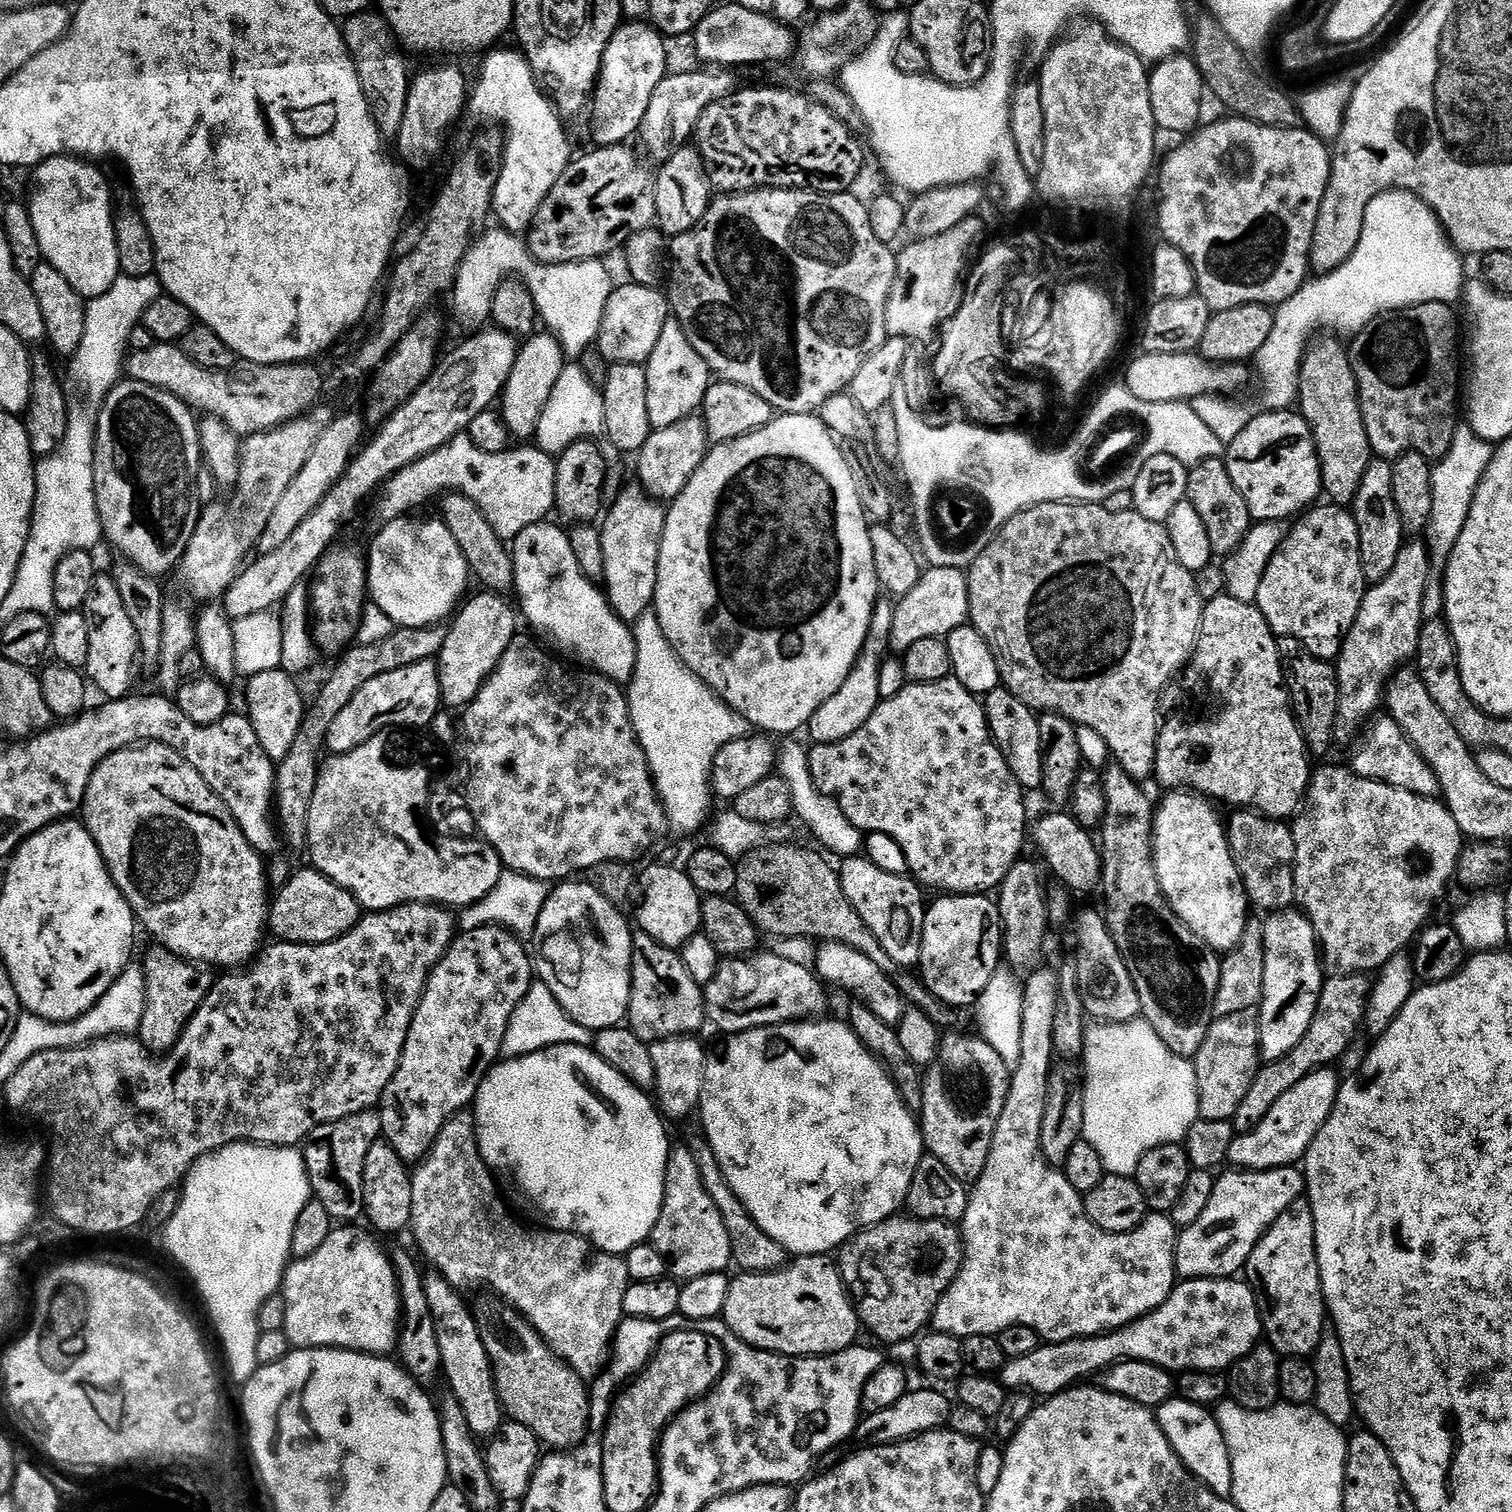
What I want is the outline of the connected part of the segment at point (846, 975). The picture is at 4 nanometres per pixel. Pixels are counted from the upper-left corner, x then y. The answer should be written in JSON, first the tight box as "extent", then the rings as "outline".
{"extent":[816,942,906,1027],"outline":[[[826,942],[822,948],[820,962],[816,965],[816,972],[820,978],[829,985],[837,984],[844,991],[856,996],[859,1003],[868,1008],[872,1013],[877,1014],[882,1022],[897,1027],[904,1015],[906,1008],[902,1006],[902,998],[898,991],[892,986],[891,980],[886,976],[888,973],[899,972],[900,966],[897,962],[885,959],[874,959],[864,955],[857,948],[839,942]]]}

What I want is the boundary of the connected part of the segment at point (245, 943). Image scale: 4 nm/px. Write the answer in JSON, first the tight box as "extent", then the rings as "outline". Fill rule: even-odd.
{"extent":[82,740,270,970],"outline":[[[150,740],[147,743],[139,742],[131,747],[123,748],[120,752],[109,754],[96,767],[90,778],[82,805],[82,820],[94,833],[96,843],[100,846],[100,852],[108,863],[112,879],[119,884],[120,891],[123,892],[128,903],[141,913],[142,911],[148,912],[145,920],[143,917],[143,927],[145,924],[164,943],[161,945],[167,951],[192,962],[200,962],[198,960],[204,959],[208,964],[221,964],[221,969],[224,970],[236,970],[241,966],[251,965],[255,961],[265,943],[264,932],[266,934],[266,925],[269,923],[270,894],[268,896],[268,892],[270,893],[270,885],[266,864],[260,861],[263,860],[261,853],[252,847],[252,842],[248,839],[245,829],[233,816],[231,807],[213,792],[211,786],[202,778],[202,774],[198,774],[198,770],[186,759],[183,751],[173,748],[167,742]]]}

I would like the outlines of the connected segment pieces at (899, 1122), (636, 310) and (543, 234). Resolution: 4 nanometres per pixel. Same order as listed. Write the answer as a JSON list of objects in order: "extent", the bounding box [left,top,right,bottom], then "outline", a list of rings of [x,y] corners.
[{"extent":[699,1018,926,1257],"outline":[[[805,1018],[793,1020],[791,1024],[771,1024],[765,1028],[751,1028],[727,1037],[728,1045],[717,1056],[709,1055],[704,1068],[704,1088],[700,1092],[699,1115],[704,1115],[704,1128],[708,1131],[707,1143],[716,1153],[728,1177],[728,1184],[738,1194],[744,1207],[751,1213],[759,1228],[767,1231],[771,1240],[776,1240],[793,1257],[818,1256],[831,1253],[831,1248],[844,1244],[861,1230],[880,1224],[890,1216],[897,1215],[896,1208],[908,1199],[908,1191],[920,1160],[926,1155],[924,1133],[921,1125],[912,1117],[898,1085],[892,1081],[890,1073],[884,1069],[881,1059],[852,1028],[851,1023],[825,1018]]]},{"extent":[598,282,670,365],"outline":[[[629,282],[613,287],[602,314],[598,349],[612,364],[643,365],[658,344],[658,334],[670,319],[670,300],[663,291],[652,288],[651,283]]]},{"extent":[526,143,656,266],"outline":[[[623,143],[593,147],[593,152],[577,155],[566,170],[562,170],[558,182],[554,182],[544,201],[537,206],[526,232],[528,249],[537,261],[542,260],[546,266],[551,266],[568,264],[571,260],[604,258],[607,252],[625,245],[633,232],[653,225],[656,220],[653,173],[648,173],[647,166],[640,164],[639,158],[626,147]]]}]

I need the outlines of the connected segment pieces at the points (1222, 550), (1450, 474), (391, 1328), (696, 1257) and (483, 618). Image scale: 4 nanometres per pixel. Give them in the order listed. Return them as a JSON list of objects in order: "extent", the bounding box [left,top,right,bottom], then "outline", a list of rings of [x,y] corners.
[{"extent":[1188,457,1253,556],"outline":[[[1221,457],[1206,459],[1189,471],[1188,495],[1205,524],[1213,553],[1229,556],[1245,540],[1253,523],[1249,504],[1231,478],[1227,463]]]},{"extent":[1429,424,1493,561],"outline":[[[1462,424],[1457,427],[1455,437],[1452,440],[1451,448],[1447,454],[1435,465],[1432,474],[1432,504],[1431,522],[1429,524],[1432,540],[1430,539],[1430,554],[1435,561],[1445,561],[1451,554],[1462,530],[1465,528],[1466,518],[1469,517],[1470,506],[1473,504],[1476,488],[1480,485],[1484,472],[1489,468],[1492,461],[1493,445],[1481,439],[1469,424]]]},{"extent":[282,1227,402,1354],"outline":[[[333,1227],[326,1242],[323,1242],[314,1254],[293,1259],[289,1263],[282,1283],[286,1310],[283,1333],[293,1349],[347,1348],[369,1354],[388,1354],[391,1353],[391,1348],[393,1351],[397,1347],[402,1327],[402,1305],[397,1269],[393,1261],[388,1261],[383,1246],[375,1240],[377,1237],[367,1227],[364,1228]]]},{"extent":[650,1148,733,1282],"outline":[[[688,1148],[671,1149],[668,1176],[664,1180],[664,1200],[660,1205],[658,1222],[652,1227],[650,1240],[671,1263],[672,1260],[676,1263],[673,1268],[671,1265],[671,1275],[676,1278],[685,1276],[688,1282],[700,1276],[720,1274],[727,1264],[733,1263],[732,1239],[718,1206],[714,1206],[714,1198],[706,1190],[695,1151],[691,1152]]]},{"extent":[438,590,518,710],"outline":[[[480,590],[480,593],[478,593],[477,596],[471,596],[472,595],[469,595],[467,599],[463,601],[462,607],[455,613],[454,619],[451,621],[451,624],[453,624],[452,626],[450,624],[450,627],[447,629],[448,637],[445,640],[444,647],[441,649],[438,655],[438,671],[440,673],[440,695],[442,697],[443,703],[445,705],[453,704],[453,706],[459,708],[459,710],[472,703],[472,700],[475,699],[475,697],[479,694],[481,686],[483,686],[488,680],[488,675],[492,673],[492,671],[498,666],[498,662],[502,658],[502,654],[510,646],[510,642],[512,641],[512,639],[514,639],[518,634],[518,628],[516,628],[516,616],[518,620],[518,612],[514,607],[514,604],[514,609],[512,609],[511,602],[508,601],[506,597],[504,597],[507,595],[501,594],[496,590]]]}]

